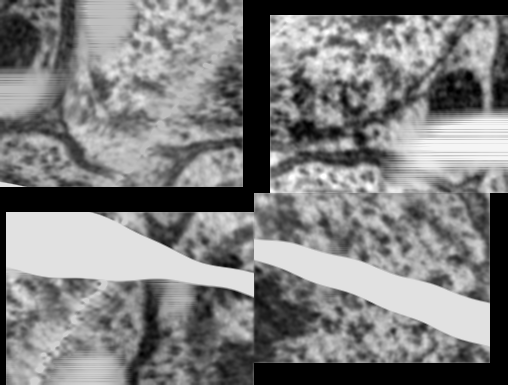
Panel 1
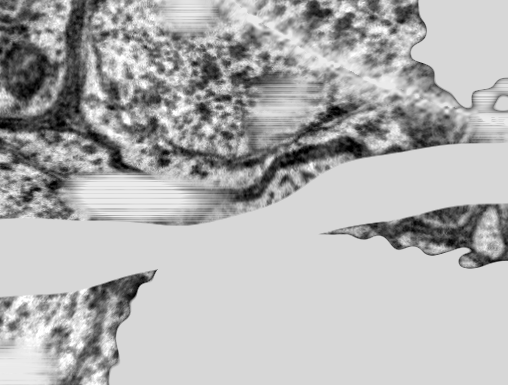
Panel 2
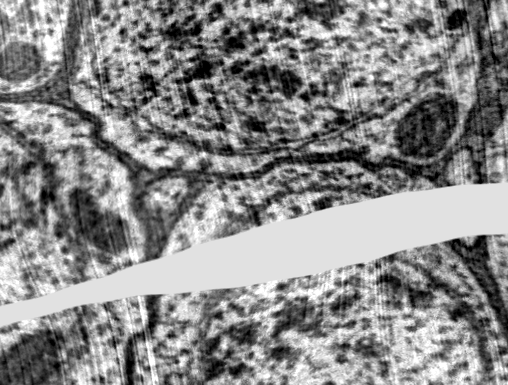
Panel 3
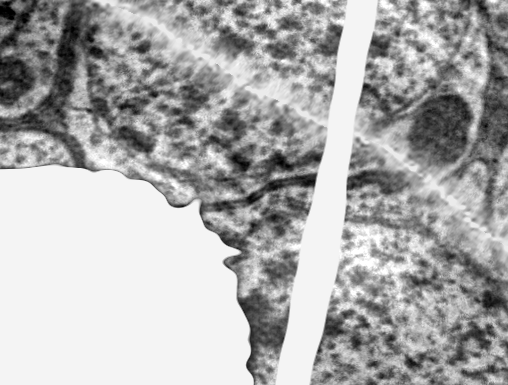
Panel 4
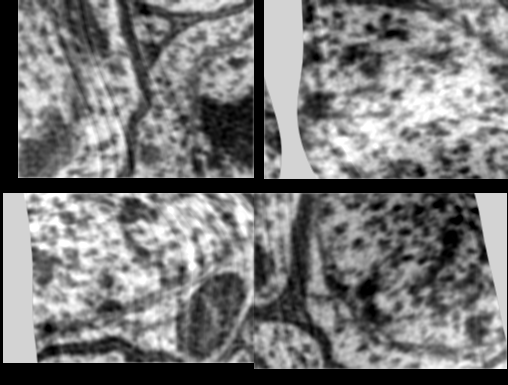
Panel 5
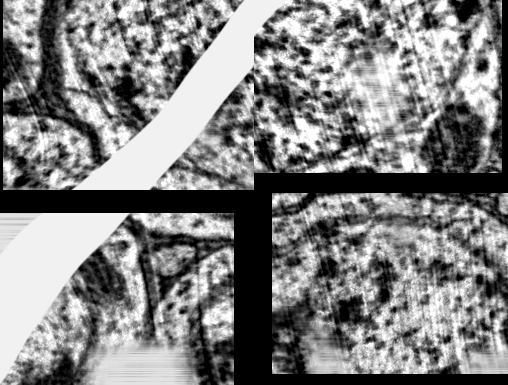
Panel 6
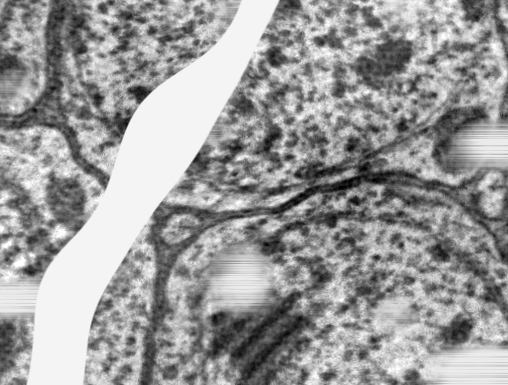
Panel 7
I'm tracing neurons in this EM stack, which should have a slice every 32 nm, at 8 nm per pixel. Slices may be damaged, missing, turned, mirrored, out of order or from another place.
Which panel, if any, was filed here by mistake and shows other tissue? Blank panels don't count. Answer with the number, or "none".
none

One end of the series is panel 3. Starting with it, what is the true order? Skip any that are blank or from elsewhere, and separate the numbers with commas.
3, 2, 6, 5, 4, 1, 7

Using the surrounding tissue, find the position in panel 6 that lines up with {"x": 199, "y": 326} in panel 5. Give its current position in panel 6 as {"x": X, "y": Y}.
{"x": 448, "y": 150}

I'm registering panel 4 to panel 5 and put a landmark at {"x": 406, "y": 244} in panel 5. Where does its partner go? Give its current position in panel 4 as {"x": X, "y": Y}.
{"x": 167, "y": 78}

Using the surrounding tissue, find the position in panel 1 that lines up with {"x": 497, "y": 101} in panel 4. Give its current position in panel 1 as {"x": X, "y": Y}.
{"x": 506, "y": 81}

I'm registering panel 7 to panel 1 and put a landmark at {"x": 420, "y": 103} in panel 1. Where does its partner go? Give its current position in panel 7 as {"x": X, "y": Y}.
{"x": 427, "y": 134}

